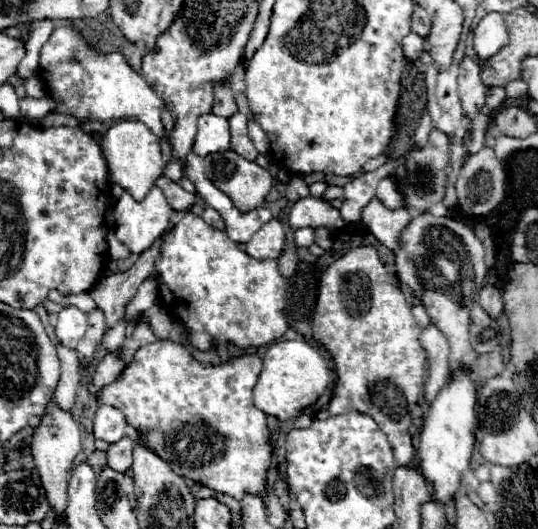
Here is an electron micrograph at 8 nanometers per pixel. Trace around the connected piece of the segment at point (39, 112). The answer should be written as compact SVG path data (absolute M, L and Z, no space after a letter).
M24 97L20 99L20 111L26 119L42 119L48 113L54 113L60 101L56 101L54 97L42 97L42 99L32 99L32 97Z

